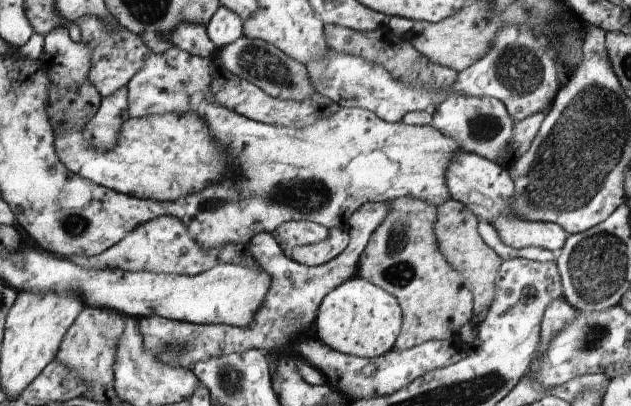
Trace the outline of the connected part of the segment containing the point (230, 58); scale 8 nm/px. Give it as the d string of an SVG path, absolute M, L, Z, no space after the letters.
M243 34L235 42L220 48L215 58L231 74L255 83L273 98L300 101L314 91L309 72L304 64L293 60L263 39L252 39Z

